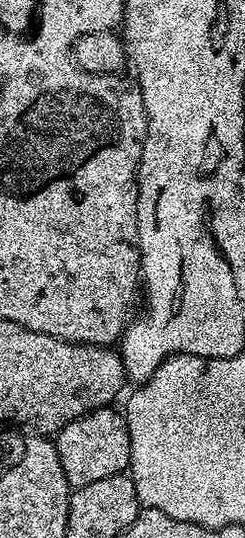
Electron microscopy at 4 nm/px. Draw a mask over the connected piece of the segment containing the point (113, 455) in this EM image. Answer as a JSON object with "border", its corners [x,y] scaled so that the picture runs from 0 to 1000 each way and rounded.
{"border":[[[473,757],[388,760],[253,794],[224,807],[220,818],[237,853],[253,853],[253,875],[269,875],[269,890],[294,909],[351,905],[351,898],[384,898],[396,890],[433,890],[449,883],[510,877],[539,862],[531,846],[531,816],[547,810],[543,799],[522,799],[522,783],[473,762]]]}

